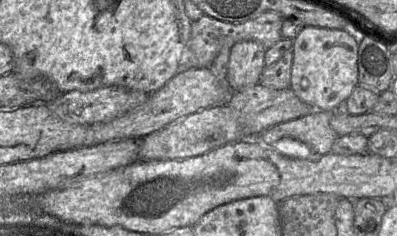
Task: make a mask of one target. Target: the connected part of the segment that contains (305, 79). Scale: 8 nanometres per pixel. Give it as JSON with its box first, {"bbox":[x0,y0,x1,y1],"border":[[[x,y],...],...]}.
{"bbox":[290,26,358,112],"border":[[[306,26],[294,39],[292,49],[290,88],[295,95],[313,110],[334,112],[343,110],[343,104],[358,85],[358,43],[344,29],[329,29]]]}

